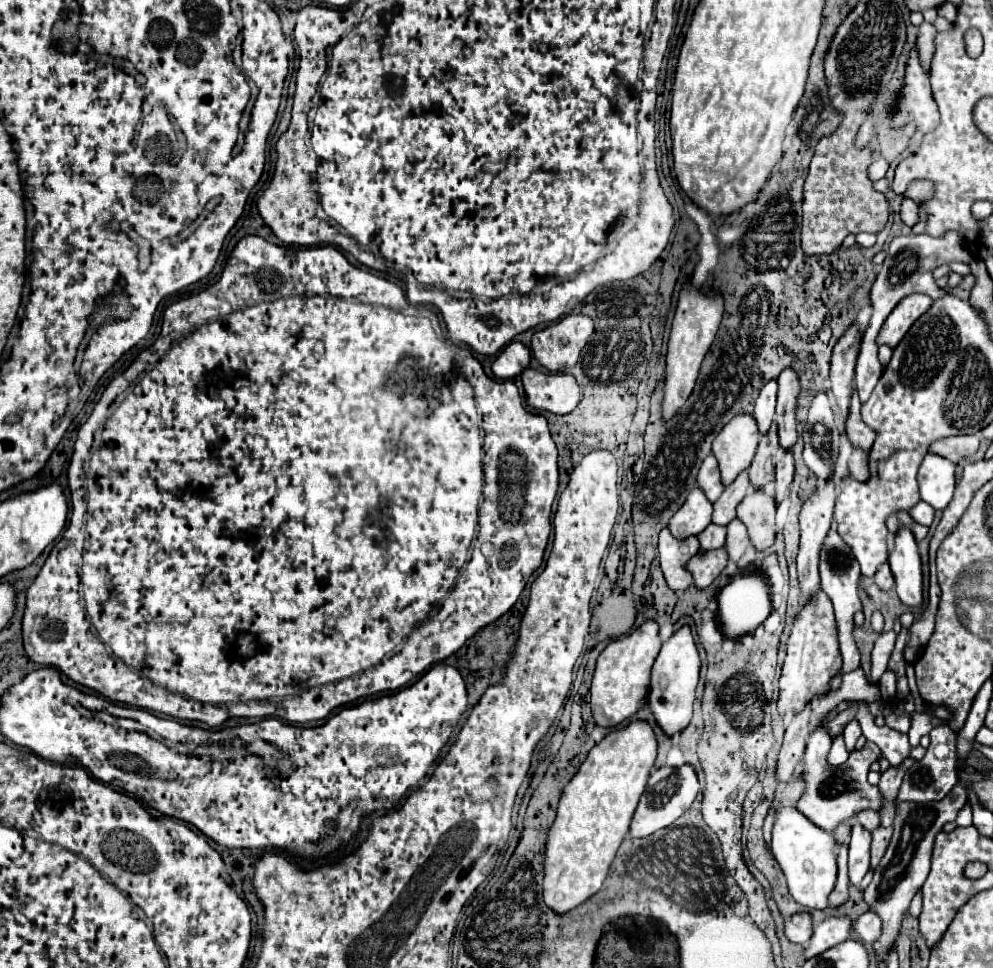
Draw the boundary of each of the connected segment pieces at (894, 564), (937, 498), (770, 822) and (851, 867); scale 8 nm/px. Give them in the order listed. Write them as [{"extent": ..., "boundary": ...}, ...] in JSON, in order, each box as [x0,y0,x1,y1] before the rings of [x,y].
[{"extent":[888,526,922,608],"boundary":[[[900,526],[894,534],[894,548],[890,550],[888,562],[896,578],[896,592],[900,600],[910,608],[918,608],[922,604],[922,570],[910,526]]]},{"extent":[918,454,954,510],"boundary":[[[928,454],[918,470],[920,498],[934,510],[944,510],[954,494],[954,464],[946,458]]]},{"extent":[764,810,774,856],"boundary":[[[770,810],[770,812],[768,812],[768,816],[766,816],[766,820],[764,820],[764,842],[766,842],[766,850],[768,850],[768,854],[770,854],[770,856],[774,856],[774,854],[772,854],[772,850],[770,850],[772,826],[774,826],[774,810]]]},{"extent":[848,822,870,886],"boundary":[[[858,822],[852,826],[852,840],[848,844],[848,876],[850,884],[858,886],[870,868],[870,832]]]}]

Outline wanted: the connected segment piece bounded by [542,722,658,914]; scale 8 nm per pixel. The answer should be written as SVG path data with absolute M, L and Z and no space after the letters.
M632 722L626 728L612 730L596 744L576 776L566 784L556 820L548 830L544 854L542 896L552 912L566 914L602 888L616 850L628 834L634 806L638 806L656 754L652 726L648 722Z

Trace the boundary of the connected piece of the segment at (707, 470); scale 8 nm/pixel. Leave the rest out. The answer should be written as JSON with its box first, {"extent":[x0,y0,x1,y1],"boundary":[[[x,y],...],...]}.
{"extent":[696,454,724,504],"boundary":[[[710,454],[710,456],[702,462],[700,472],[698,472],[698,478],[696,478],[696,484],[698,484],[698,488],[706,494],[706,498],[708,498],[712,504],[720,498],[724,486],[722,486],[722,482],[720,482],[718,462],[716,462],[714,454]]]}

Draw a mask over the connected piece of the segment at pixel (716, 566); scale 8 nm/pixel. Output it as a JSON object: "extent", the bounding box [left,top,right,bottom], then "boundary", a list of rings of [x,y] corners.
{"extent":[686,548,728,590],"boundary":[[[722,548],[722,550],[712,550],[710,554],[696,554],[688,562],[686,570],[690,570],[694,586],[698,590],[704,590],[704,588],[708,588],[720,576],[720,572],[724,570],[726,562],[728,562],[726,550]]]}

